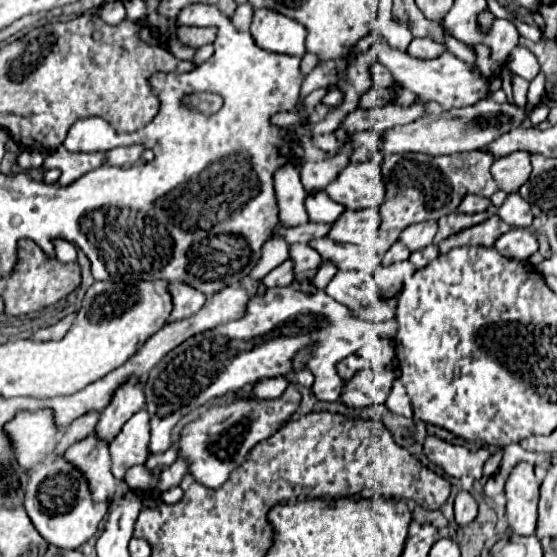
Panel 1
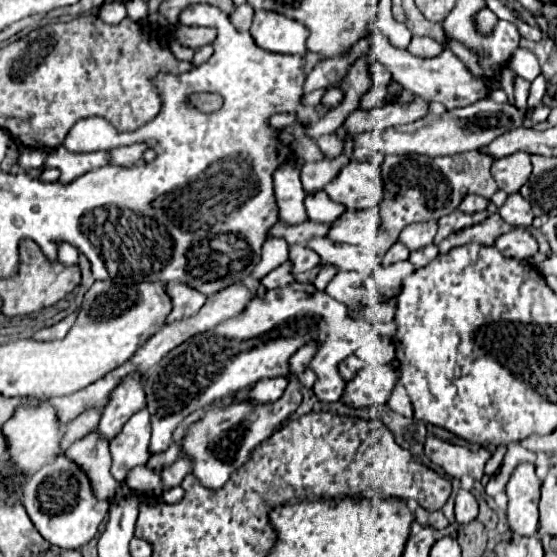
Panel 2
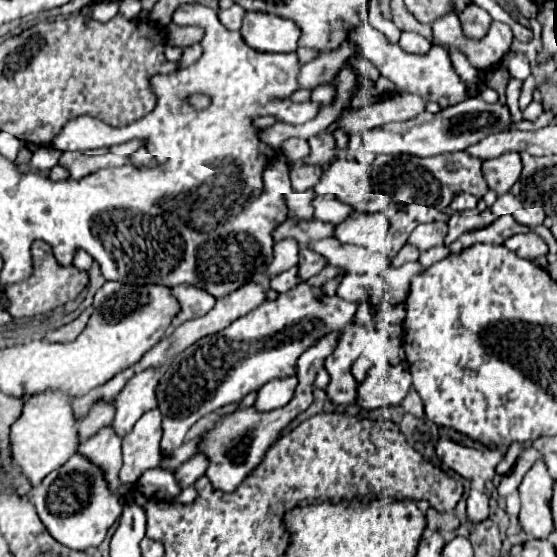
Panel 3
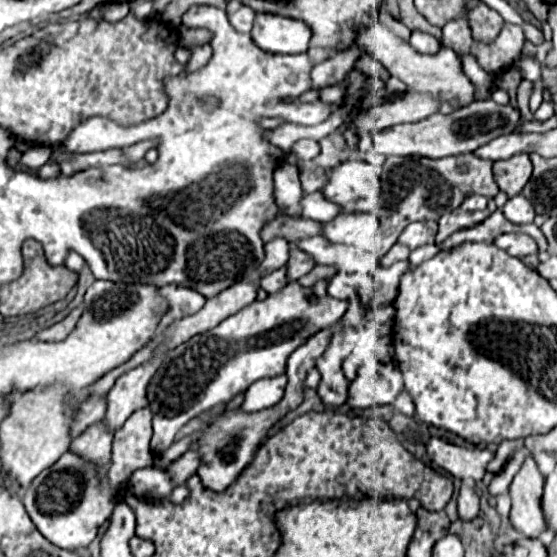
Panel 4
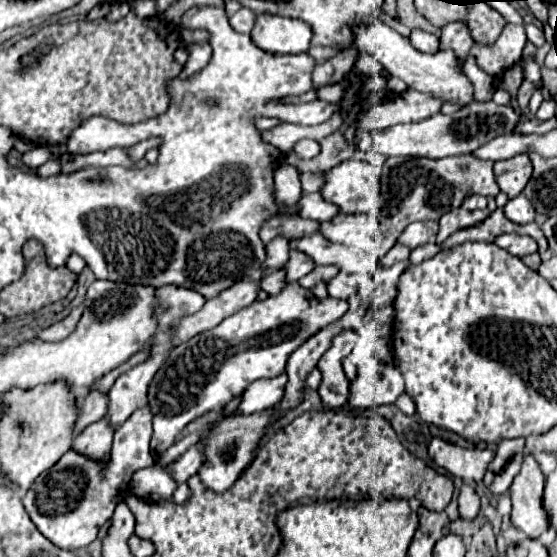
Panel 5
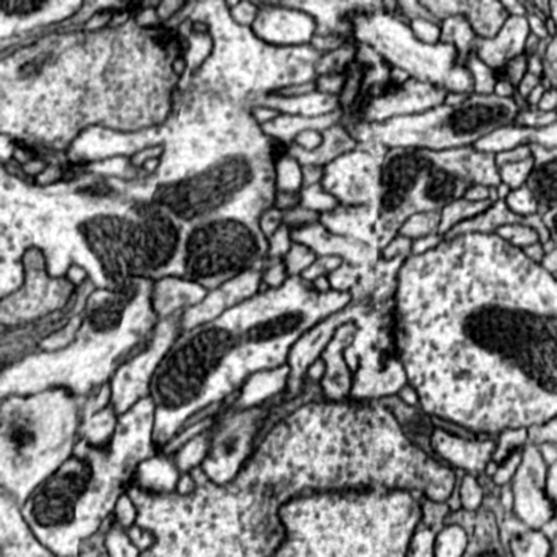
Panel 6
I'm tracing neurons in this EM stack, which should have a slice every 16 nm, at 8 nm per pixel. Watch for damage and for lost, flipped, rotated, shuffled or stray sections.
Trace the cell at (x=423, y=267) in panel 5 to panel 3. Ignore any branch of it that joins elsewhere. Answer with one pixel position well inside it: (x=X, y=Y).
(x=496, y=350)

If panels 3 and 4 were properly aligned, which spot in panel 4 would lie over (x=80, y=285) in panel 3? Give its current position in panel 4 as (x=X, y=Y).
(x=70, y=284)

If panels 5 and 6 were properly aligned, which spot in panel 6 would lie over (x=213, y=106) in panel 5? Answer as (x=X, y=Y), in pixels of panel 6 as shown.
(x=214, y=97)

